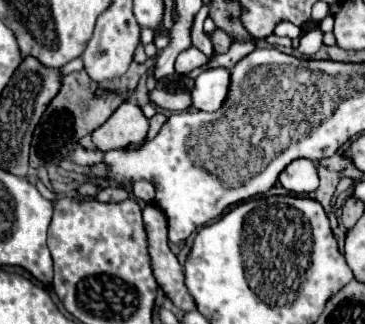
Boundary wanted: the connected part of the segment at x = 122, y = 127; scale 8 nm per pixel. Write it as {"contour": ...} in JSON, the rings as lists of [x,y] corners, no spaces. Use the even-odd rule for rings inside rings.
{"contour":[[[123,102],[103,126],[91,132],[93,144],[99,150],[113,150],[125,146],[137,146],[145,140],[149,130],[149,120],[143,116],[141,108]]]}

